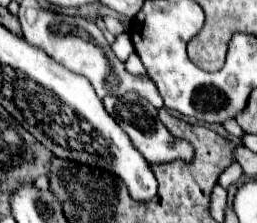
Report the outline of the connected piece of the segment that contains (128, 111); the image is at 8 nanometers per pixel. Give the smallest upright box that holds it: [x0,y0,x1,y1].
[104,95,194,165]

